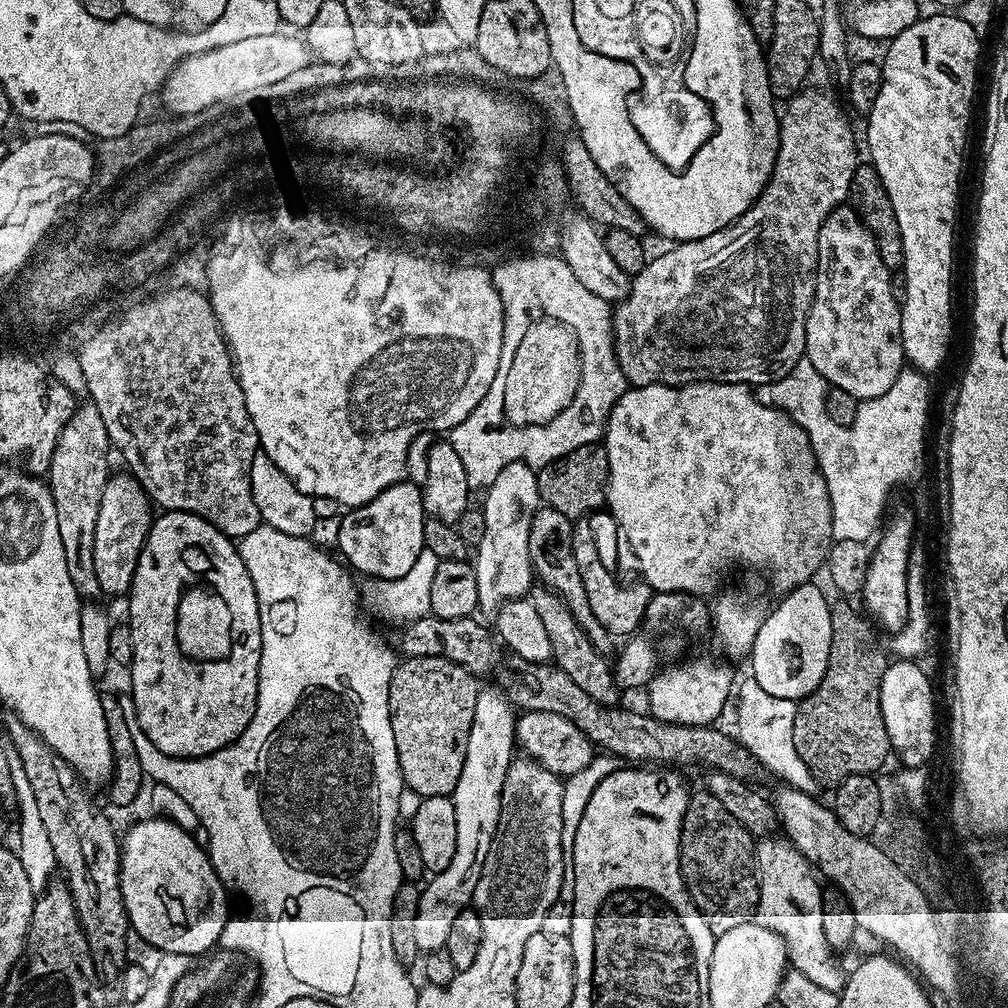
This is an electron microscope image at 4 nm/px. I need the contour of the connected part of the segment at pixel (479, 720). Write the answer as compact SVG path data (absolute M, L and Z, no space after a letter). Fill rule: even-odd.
M492 688L485 692L484 689L477 691L470 742L466 742L466 762L462 762L462 774L451 795L457 819L457 849L454 850L450 864L435 873L428 885L420 888L414 931L420 952L424 954L443 949L454 918L458 918L458 914L462 914L462 910L472 904L472 895L482 878L482 866L486 866L486 854L490 854L490 846L494 842L502 786L506 782L506 770L514 759L512 748L514 752L517 747L518 716L503 691Z

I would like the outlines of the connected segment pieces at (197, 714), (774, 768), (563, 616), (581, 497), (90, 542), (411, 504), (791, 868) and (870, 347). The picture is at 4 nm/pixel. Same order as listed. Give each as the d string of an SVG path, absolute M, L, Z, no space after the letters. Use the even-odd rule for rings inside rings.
M165 511L157 515L152 522L152 529L140 552L136 563L136 573L132 579L132 586L127 593L128 617L126 623L132 629L132 645L134 654L130 671L132 671L132 704L136 707L134 712L135 723L140 729L162 750L167 756L179 756L181 758L195 758L208 756L232 744L243 734L250 718L256 709L256 695L258 694L258 674L260 673L260 651L262 650L262 626L260 625L260 611L258 610L258 598L254 590L254 582L246 570L246 566L240 557L240 549L226 534L219 532L214 525L206 522L200 516L192 512Z
M745 678L739 681L738 687L734 692L734 708L736 704L736 729L735 735L741 744L746 746L748 753L754 757L757 765L769 768L774 775L780 779L780 782L787 782L793 788L807 789L808 783L813 783L814 777L812 771L806 766L806 762L802 762L802 758L798 754L798 750L794 750L794 714L796 713L797 701L787 700L786 698L774 698L774 694L766 694L766 690L762 690L762 686L758 686L758 682L751 678Z
M542 586L537 587L530 596L530 601L541 615L541 621L545 625L546 634L550 637L552 660L557 668L568 674L571 679L590 698L594 698L600 705L615 707L621 700L621 689L615 680L611 663L604 660L605 655L597 651L588 635L578 626L577 620L571 614L569 608L559 595L551 589Z
M603 443L578 446L570 454L550 462L536 473L541 501L547 507L573 518L584 518L595 508L603 509L608 495L608 459Z
M84 402L63 427L46 468L46 482L55 502L59 537L66 555L66 570L82 600L92 600L101 595L94 569L94 530L97 529L102 492L110 475L108 452L110 441L102 416L91 402Z
M401 482L390 486L382 490L378 498L357 508L349 508L339 517L340 529L336 532L336 540L340 543L339 555L357 573L360 571L368 576L376 576L377 581L402 578L402 574L406 574L406 570L414 566L418 554L425 547L425 519L424 493L421 485Z
M772 838L761 839L756 845L760 878L759 923L784 939L788 962L793 969L801 971L815 985L839 994L844 990L846 972L840 969L837 953L826 942L826 934L822 934L821 881L807 858L787 839L768 839Z
M841 206L834 209L830 215L822 222L822 226L818 230L818 262L816 263L816 293L812 299L812 305L808 311L806 318L806 338L804 339L804 351L806 358L814 366L814 370L818 370L818 374L822 374L825 385L837 388L838 390L846 390L846 394L854 394L857 402L862 400L873 400L878 398L878 394L886 394L886 390L890 390L890 386L894 386L894 382L898 378L898 374L904 371L906 361L904 358L904 347L902 346L902 318L900 317L901 301L890 294L891 271L882 262L882 258L878 254L878 246L874 242L874 238L870 234L870 230L860 220L860 215L850 206Z

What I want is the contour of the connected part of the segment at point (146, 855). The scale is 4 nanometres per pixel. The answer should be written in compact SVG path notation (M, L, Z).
M155 819L138 821L122 836L120 885L128 923L165 954L203 957L221 943L220 935L230 915L229 897L193 833L172 820Z

